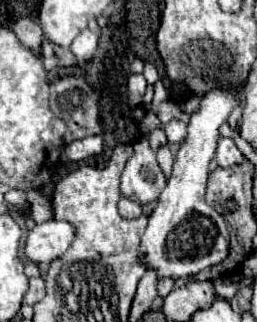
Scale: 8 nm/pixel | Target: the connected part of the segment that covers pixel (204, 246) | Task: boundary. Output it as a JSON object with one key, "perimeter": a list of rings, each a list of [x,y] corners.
{"perimeter":[[[215,89],[215,91],[209,91],[205,97],[201,97],[201,109],[191,115],[189,135],[181,143],[181,149],[177,153],[177,161],[173,165],[173,173],[167,179],[165,189],[157,197],[157,205],[153,209],[153,215],[149,215],[147,229],[145,229],[145,233],[141,237],[141,243],[139,243],[141,255],[139,255],[137,263],[147,265],[147,269],[155,271],[159,279],[165,279],[165,277],[171,277],[171,279],[191,277],[191,275],[195,275],[195,273],[211,267],[211,265],[221,263],[229,253],[227,225],[225,225],[223,217],[211,205],[205,203],[205,185],[207,185],[207,175],[209,175],[209,163],[211,163],[211,159],[215,155],[215,147],[217,147],[217,141],[219,141],[219,125],[227,121],[229,113],[237,105],[239,105],[239,95],[237,95],[235,89],[227,89],[227,91]]]}

